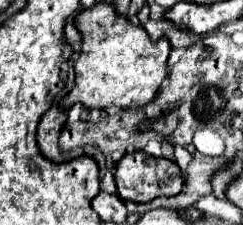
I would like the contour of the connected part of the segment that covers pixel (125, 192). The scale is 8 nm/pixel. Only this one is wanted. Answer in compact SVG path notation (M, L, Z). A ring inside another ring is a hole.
M133 151L123 155L123 159L115 167L115 185L117 195L123 201L135 201L135 203L147 203L161 195L177 195L183 189L183 175L181 169L177 171L177 165L171 159L157 159L143 151Z

